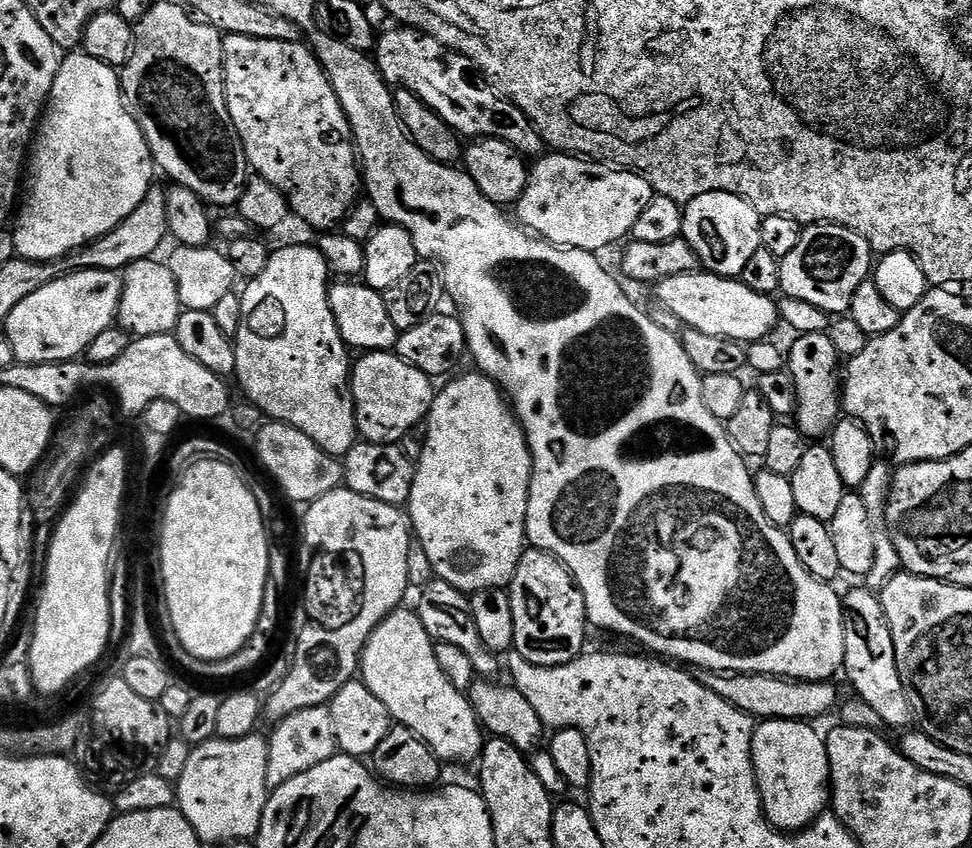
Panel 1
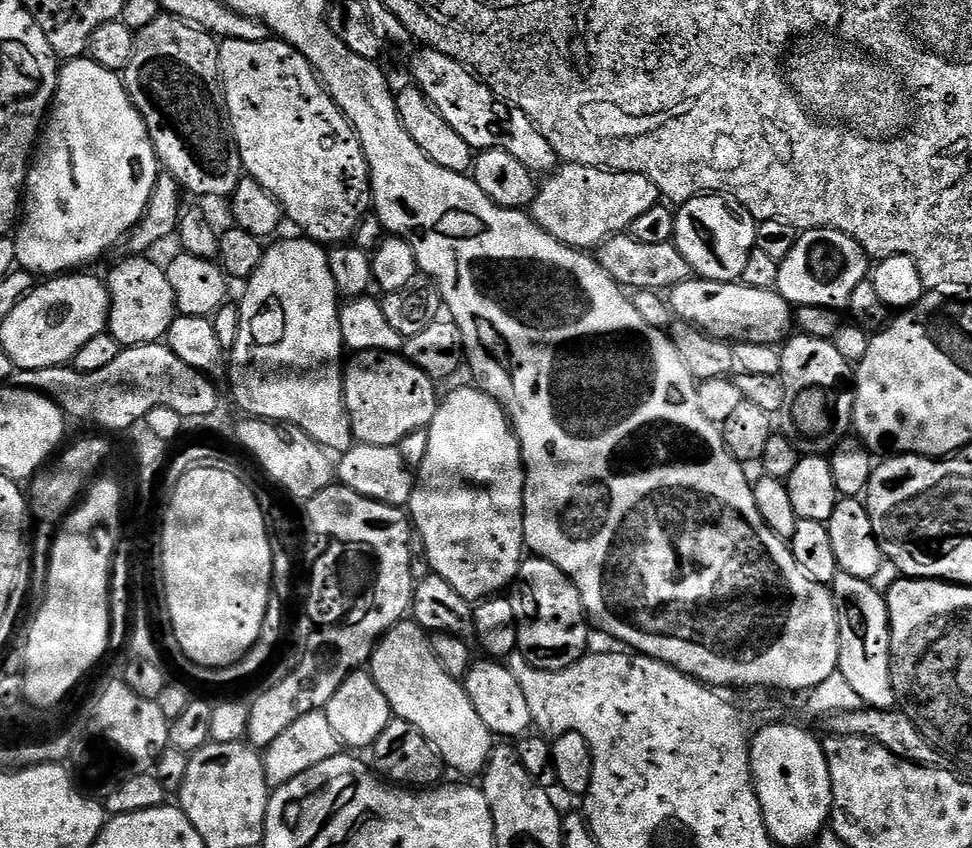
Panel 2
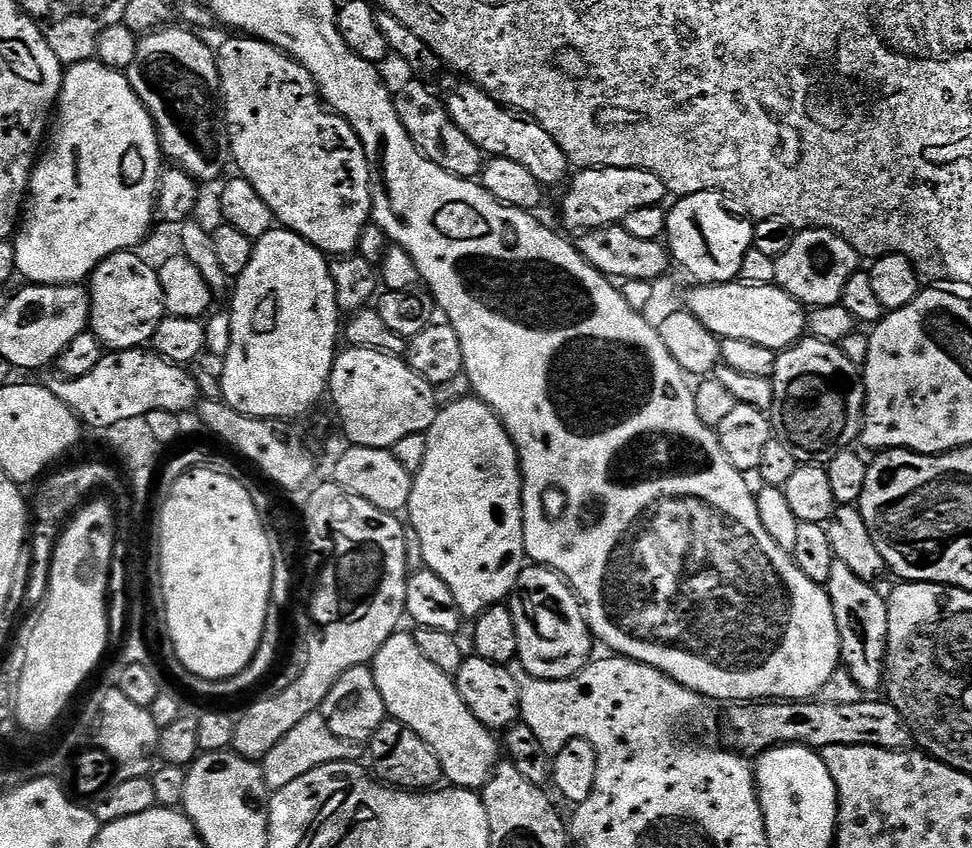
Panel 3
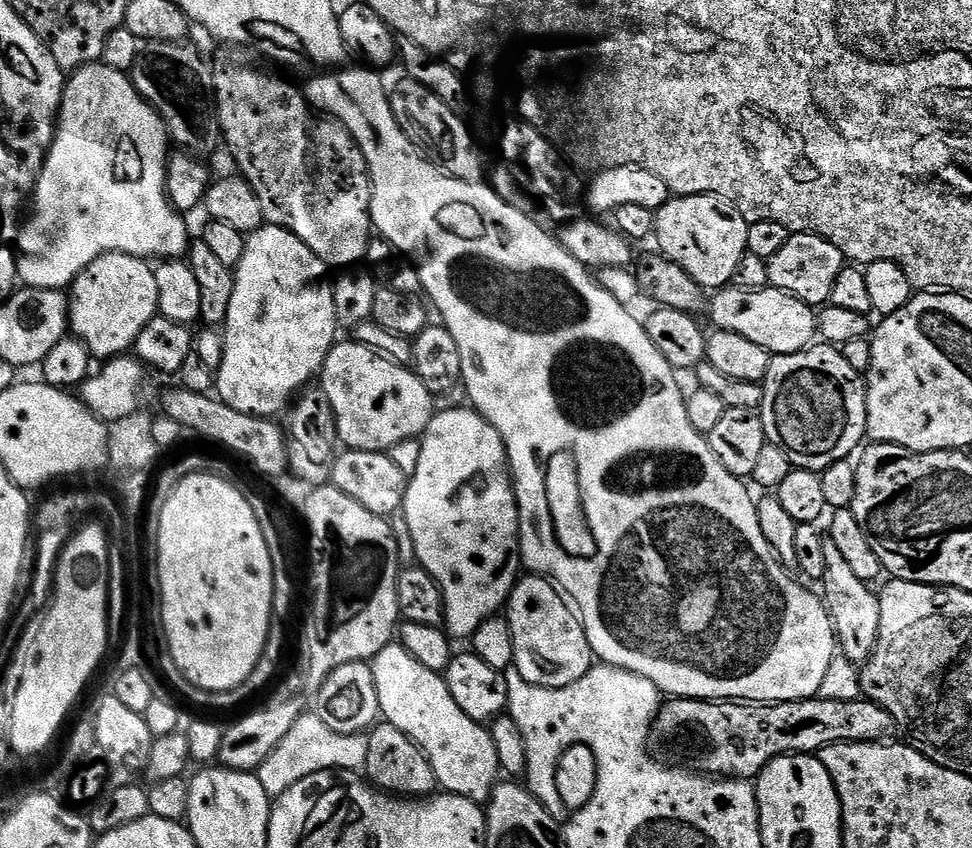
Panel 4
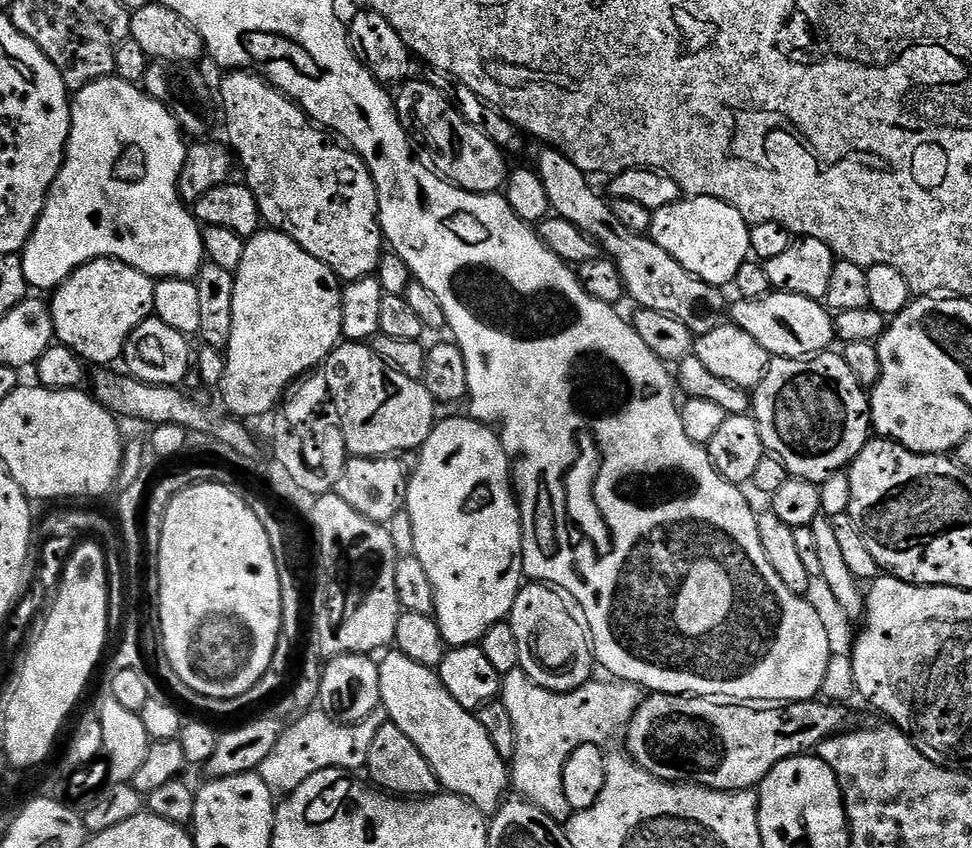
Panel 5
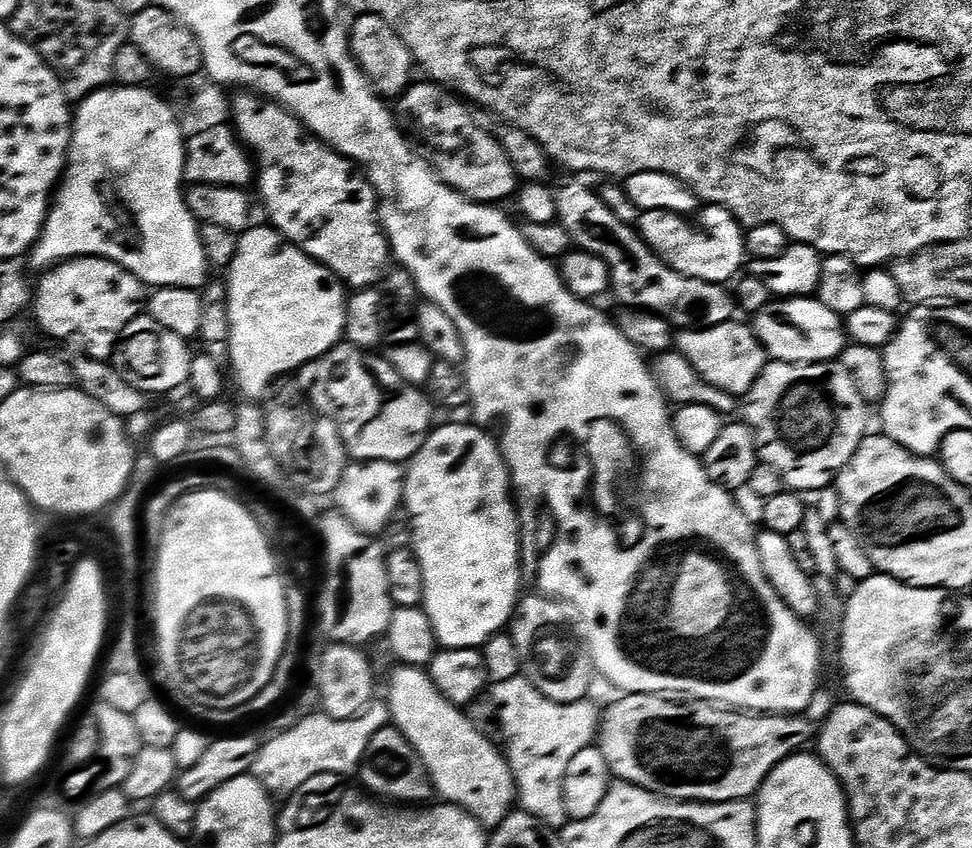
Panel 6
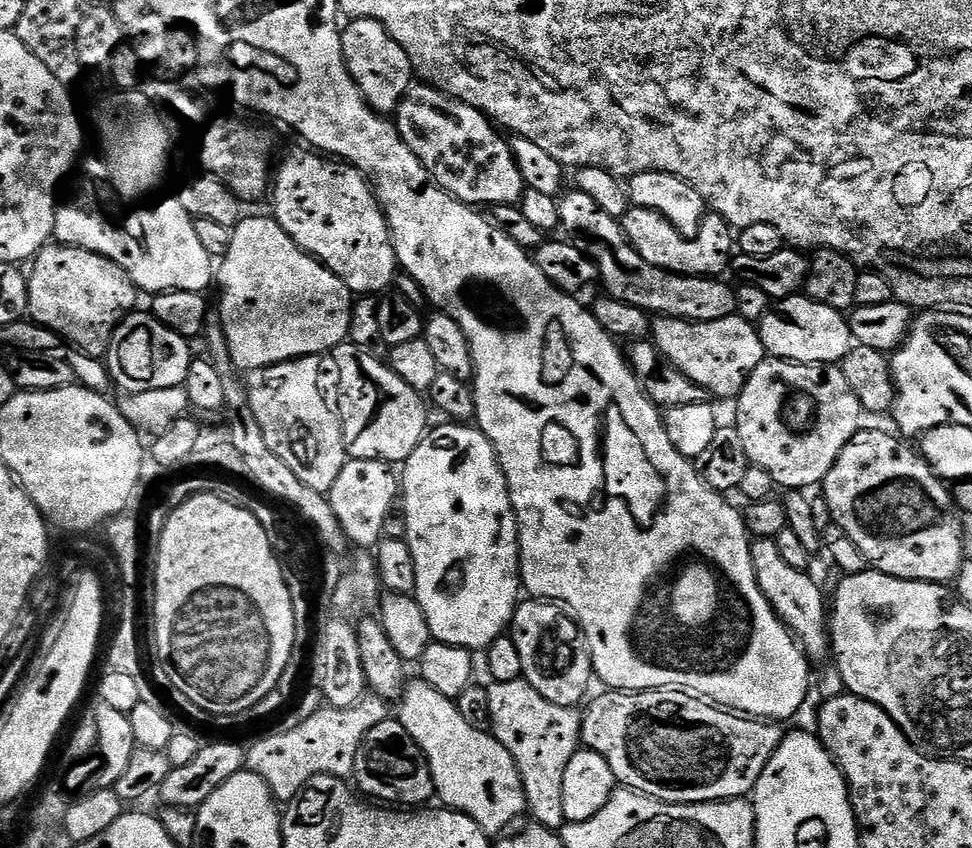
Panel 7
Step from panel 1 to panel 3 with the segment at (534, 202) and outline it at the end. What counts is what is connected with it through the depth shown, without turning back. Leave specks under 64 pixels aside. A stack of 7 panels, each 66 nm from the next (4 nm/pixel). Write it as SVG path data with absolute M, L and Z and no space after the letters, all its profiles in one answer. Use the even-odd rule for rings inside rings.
M585 168L571 177L567 188L568 193L564 196L564 224L579 230L619 224L624 221L626 214L630 214L630 210L663 205L666 197L664 183L654 174L637 168Z

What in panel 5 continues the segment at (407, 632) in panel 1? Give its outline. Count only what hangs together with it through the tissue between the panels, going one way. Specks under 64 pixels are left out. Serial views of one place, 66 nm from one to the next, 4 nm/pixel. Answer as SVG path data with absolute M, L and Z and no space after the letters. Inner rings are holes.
M392 650L387 653L389 654L385 660L381 659L379 661L380 667L380 678L381 678L381 698L380 702L382 707L388 711L388 719L391 723L398 726L398 730L402 730L402 734L406 734L406 738L410 738L410 742L414 742L414 746L418 746L418 750L426 758L426 762L430 762L430 766L434 770L434 774L438 779L440 779L441 785L451 795L461 796L463 800L468 801L468 803L473 804L474 807L478 809L479 812L485 814L495 813L496 809L500 807L505 799L506 793L504 791L509 791L510 788L510 768L509 765L503 760L503 758L498 754L498 750L494 750L494 742L490 742L490 734L486 734L486 730L482 726L479 715L467 712L462 706L458 706L458 702L454 702L454 698L450 698L450 694L446 690L446 686L442 686L439 675L433 669L422 666L418 662L414 662L410 658L406 658L398 650Z

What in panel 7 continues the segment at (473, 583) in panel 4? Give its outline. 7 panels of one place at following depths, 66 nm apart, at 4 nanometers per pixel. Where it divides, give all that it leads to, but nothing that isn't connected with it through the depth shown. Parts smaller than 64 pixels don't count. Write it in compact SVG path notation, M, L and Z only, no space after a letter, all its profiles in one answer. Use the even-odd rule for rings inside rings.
M444 422L441 428L435 428L433 427L422 438L422 442L418 442L416 449L402 464L402 469L404 468L404 476L402 472L402 507L408 531L406 539L410 546L410 554L414 558L414 574L416 575L414 595L426 614L426 622L430 626L433 637L439 643L469 650L477 650L476 648L484 650L498 637L505 635L506 629L511 625L512 616L516 613L517 603L521 599L520 531L516 529L516 515L512 509L512 499L504 471L498 462L494 446L484 437L484 433L480 431L479 427L469 426L464 422Z

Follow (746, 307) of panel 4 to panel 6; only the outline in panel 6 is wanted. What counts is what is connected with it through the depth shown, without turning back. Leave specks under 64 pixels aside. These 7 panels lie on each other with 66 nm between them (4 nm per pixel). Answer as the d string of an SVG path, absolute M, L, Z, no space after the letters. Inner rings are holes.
M780 298L755 313L754 331L772 360L787 364L832 362L846 347L846 324L815 298Z

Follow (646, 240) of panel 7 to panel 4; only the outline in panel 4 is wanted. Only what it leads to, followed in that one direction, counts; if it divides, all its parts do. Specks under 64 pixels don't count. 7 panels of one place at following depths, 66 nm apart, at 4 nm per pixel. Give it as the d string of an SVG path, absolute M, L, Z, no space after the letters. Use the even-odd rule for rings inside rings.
M677 196L655 209L654 244L665 260L682 266L706 290L719 290L733 283L738 262L748 251L749 222L736 205L723 196Z

